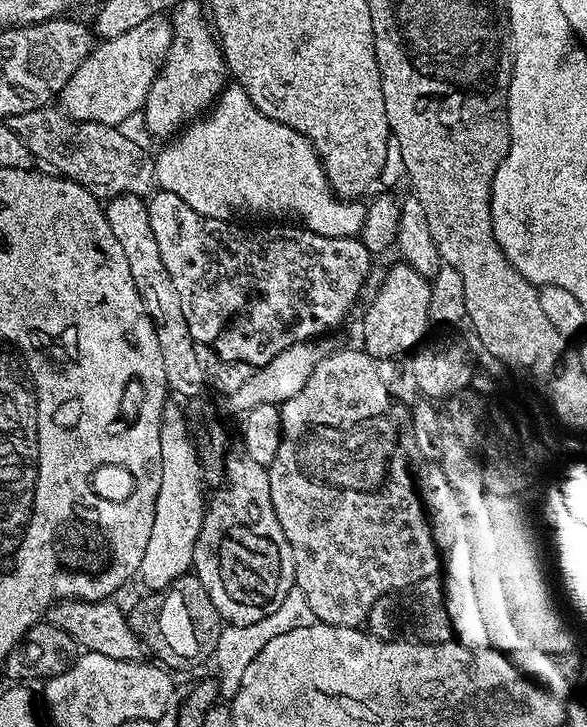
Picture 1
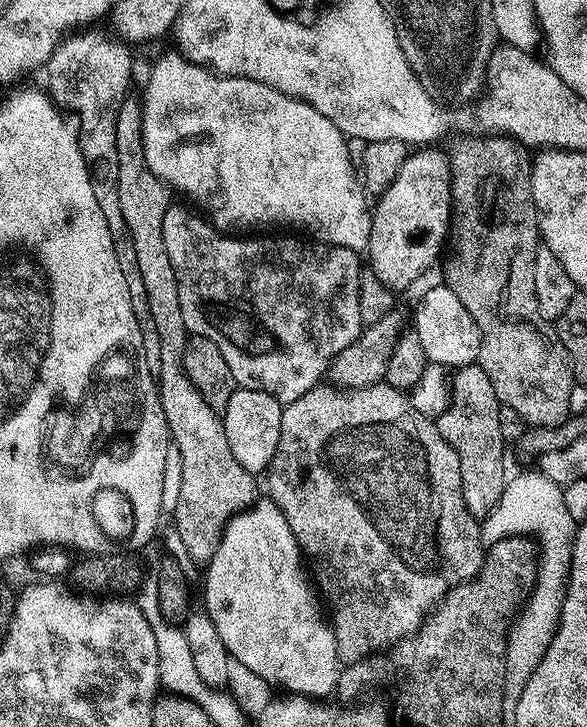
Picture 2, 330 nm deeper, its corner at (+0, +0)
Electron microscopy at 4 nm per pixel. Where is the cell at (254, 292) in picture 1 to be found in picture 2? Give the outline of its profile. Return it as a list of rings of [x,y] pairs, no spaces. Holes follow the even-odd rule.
[[[174,202],[166,210],[166,218],[162,218],[162,238],[166,242],[166,254],[170,254],[170,266],[174,266],[174,274],[178,278],[178,302],[182,305],[182,322],[186,322],[191,335],[210,338],[210,342],[214,342],[214,346],[222,350],[222,358],[226,358],[226,366],[230,366],[230,374],[234,374],[239,387],[270,394],[281,406],[302,398],[302,394],[317,387],[325,379],[335,357],[354,343],[361,334],[362,325],[358,310],[358,290],[362,271],[361,253],[342,246],[317,242],[315,239],[314,241],[299,240],[296,237],[299,235],[296,234],[268,236],[265,240],[240,240],[244,238],[221,232],[219,228],[212,227],[203,215],[195,211],[187,212],[183,206],[185,207],[183,203]]]

